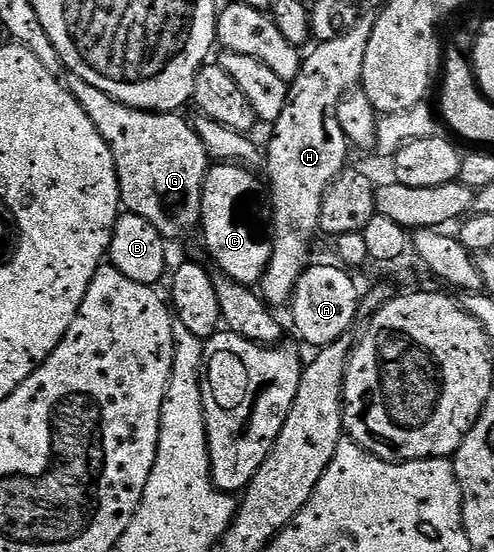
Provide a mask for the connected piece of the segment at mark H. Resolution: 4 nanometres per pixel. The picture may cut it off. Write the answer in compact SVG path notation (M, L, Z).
M362 17L344 37L311 46L300 73L289 84L290 100L284 113L272 125L274 136L266 151L264 169L270 173L270 187L274 190L274 235L272 231L270 264L260 284L260 294L267 304L289 304L306 268L311 266L310 242L318 223L323 222L322 200L348 163L348 140L344 129L340 129L338 104L361 84L364 53L368 53L373 28L374 19Z

